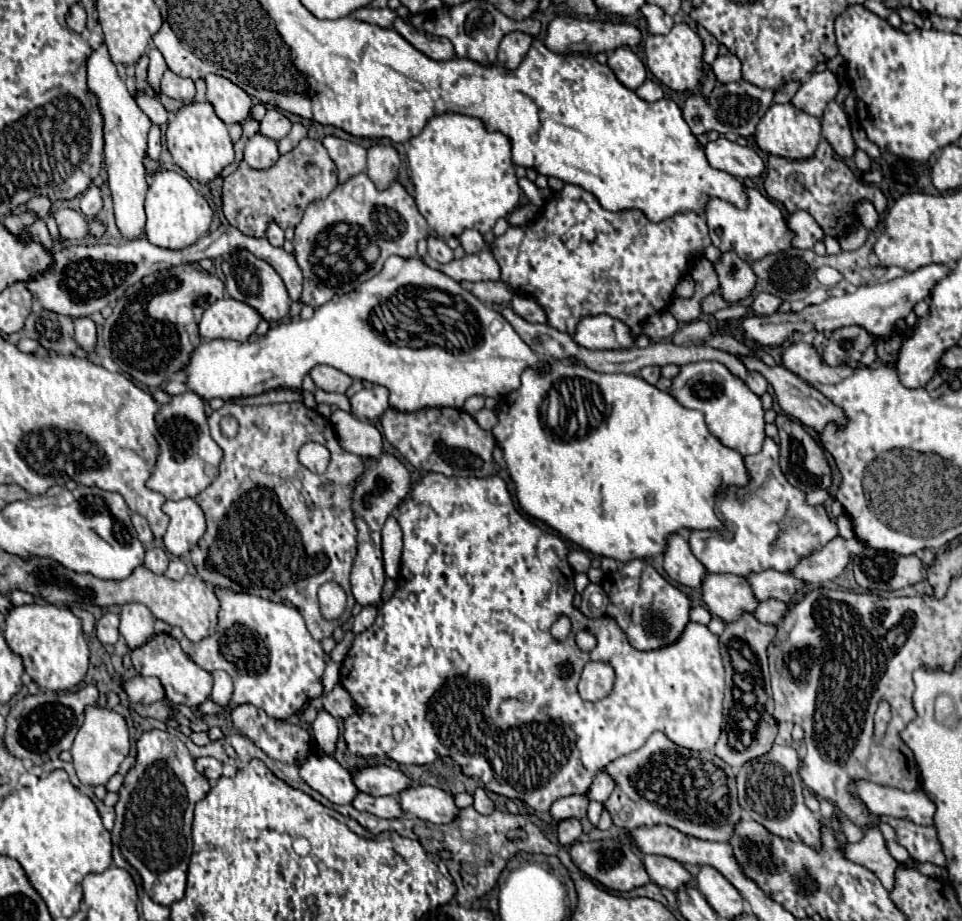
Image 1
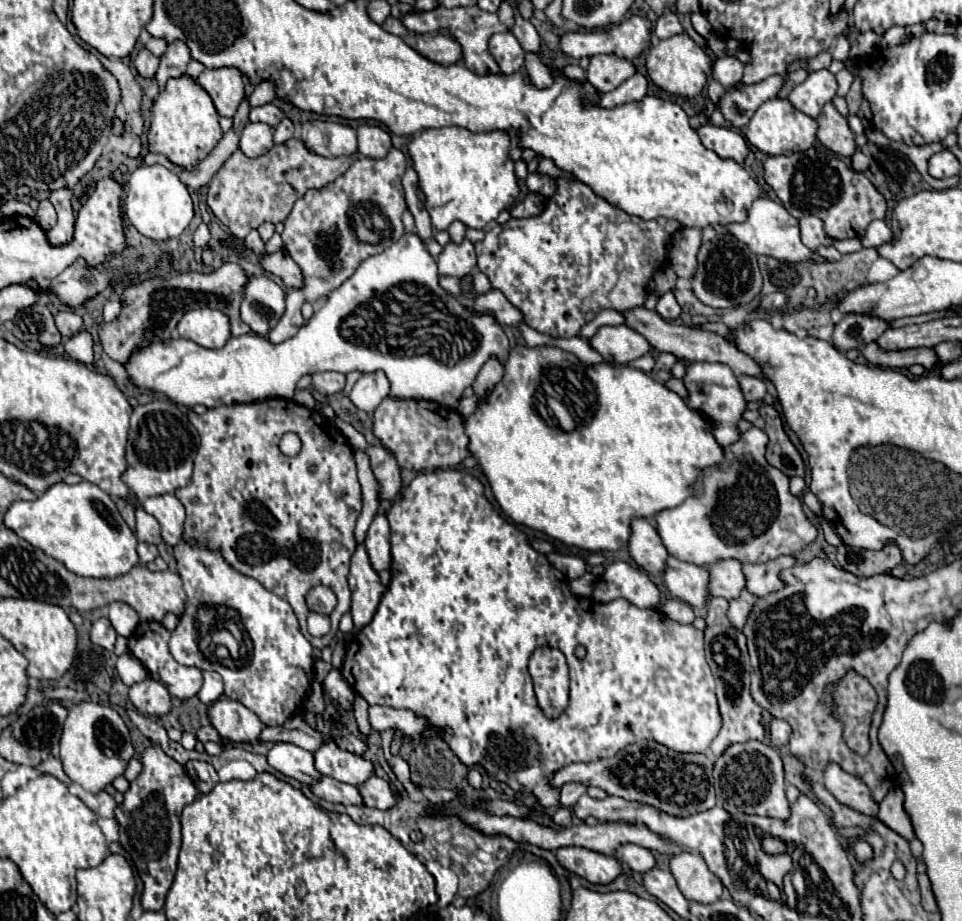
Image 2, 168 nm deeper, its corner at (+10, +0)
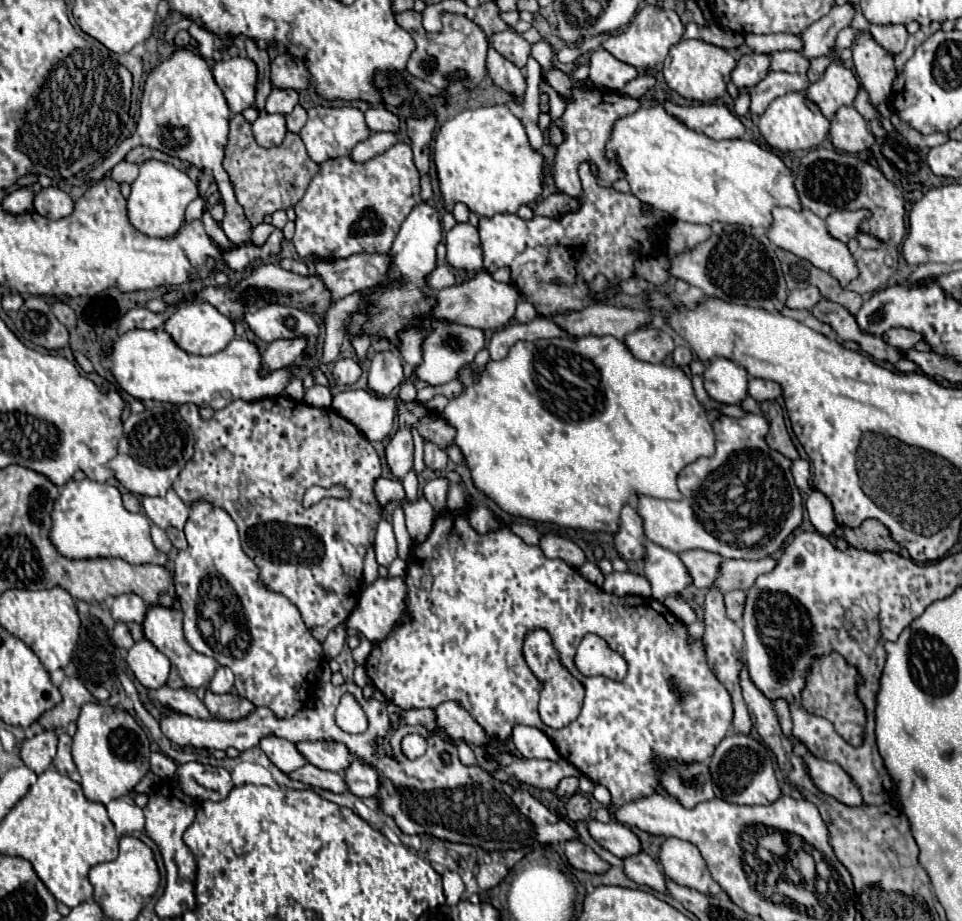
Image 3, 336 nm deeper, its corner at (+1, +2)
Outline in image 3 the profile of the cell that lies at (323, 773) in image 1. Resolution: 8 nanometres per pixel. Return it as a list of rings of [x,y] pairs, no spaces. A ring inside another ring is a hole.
[[[266,737],[260,741],[260,749],[270,757],[270,761],[284,773],[292,773],[298,767],[304,767],[308,761],[296,749],[294,743],[280,737]]]

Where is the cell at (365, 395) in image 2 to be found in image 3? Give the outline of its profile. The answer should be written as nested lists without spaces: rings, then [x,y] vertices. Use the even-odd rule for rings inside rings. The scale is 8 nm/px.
[[[386,351],[386,353],[376,353],[374,359],[370,361],[368,369],[368,389],[374,391],[378,397],[388,397],[392,389],[396,389],[402,381],[402,357]]]

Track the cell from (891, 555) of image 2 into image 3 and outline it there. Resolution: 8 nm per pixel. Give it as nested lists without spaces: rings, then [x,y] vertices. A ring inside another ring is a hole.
[[[868,519],[860,527],[856,527],[856,529],[844,527],[842,531],[844,531],[844,539],[854,549],[900,553],[900,547],[898,547],[898,543],[894,543],[890,531],[876,519]]]

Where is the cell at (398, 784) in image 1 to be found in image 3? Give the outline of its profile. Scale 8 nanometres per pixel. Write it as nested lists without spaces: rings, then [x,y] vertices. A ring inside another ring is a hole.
[[[306,741],[306,743],[298,743],[296,747],[308,759],[308,763],[324,771],[342,773],[354,761],[354,755],[350,755],[350,751],[342,747],[342,743],[334,743],[334,741]]]

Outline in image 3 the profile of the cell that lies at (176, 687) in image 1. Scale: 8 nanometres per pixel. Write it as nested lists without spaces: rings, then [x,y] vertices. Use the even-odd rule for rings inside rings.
[[[150,607],[146,613],[146,619],[142,623],[144,629],[144,637],[160,651],[164,653],[170,663],[178,669],[178,677],[184,681],[184,687],[188,689],[198,689],[198,687],[206,687],[210,683],[210,679],[214,677],[214,671],[218,669],[218,663],[212,657],[200,655],[194,649],[188,647],[184,635],[182,635],[182,611],[170,609],[170,607]]]

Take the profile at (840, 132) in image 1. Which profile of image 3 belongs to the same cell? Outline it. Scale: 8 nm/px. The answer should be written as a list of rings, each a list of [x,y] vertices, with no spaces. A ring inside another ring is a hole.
[[[840,107],[830,125],[830,139],[838,151],[860,153],[874,143],[866,119],[854,107]]]

